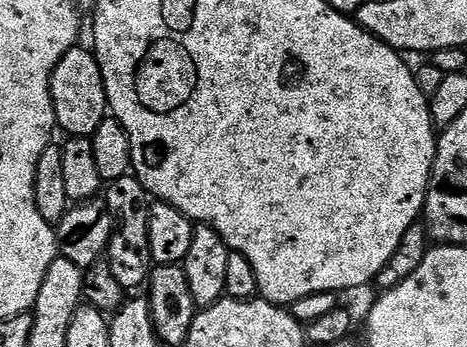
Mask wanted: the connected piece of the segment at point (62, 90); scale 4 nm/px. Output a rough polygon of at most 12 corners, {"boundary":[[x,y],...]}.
{"boundary":[[74,46],[52,71],[56,125],[92,136],[109,114],[98,61]]}

